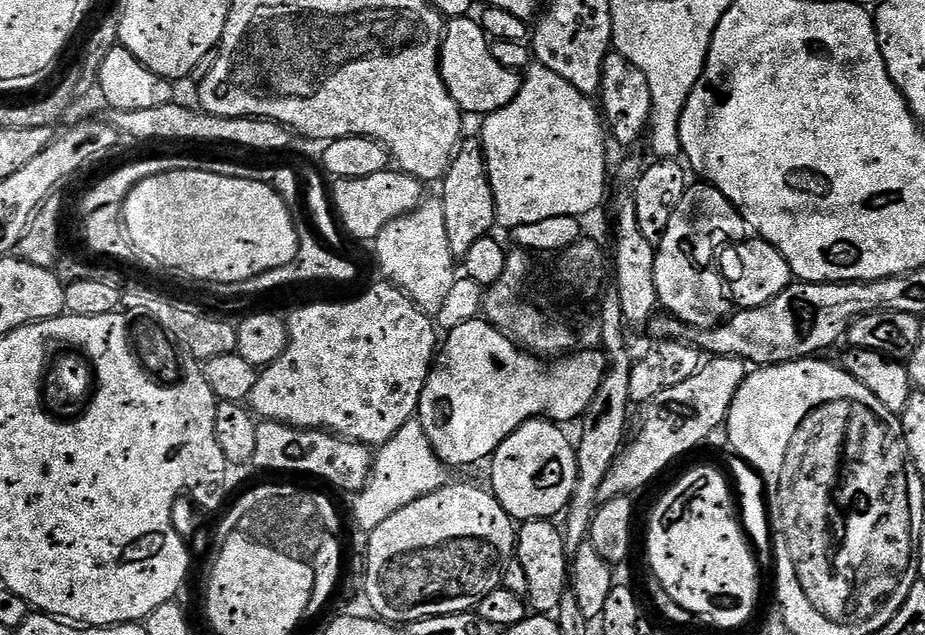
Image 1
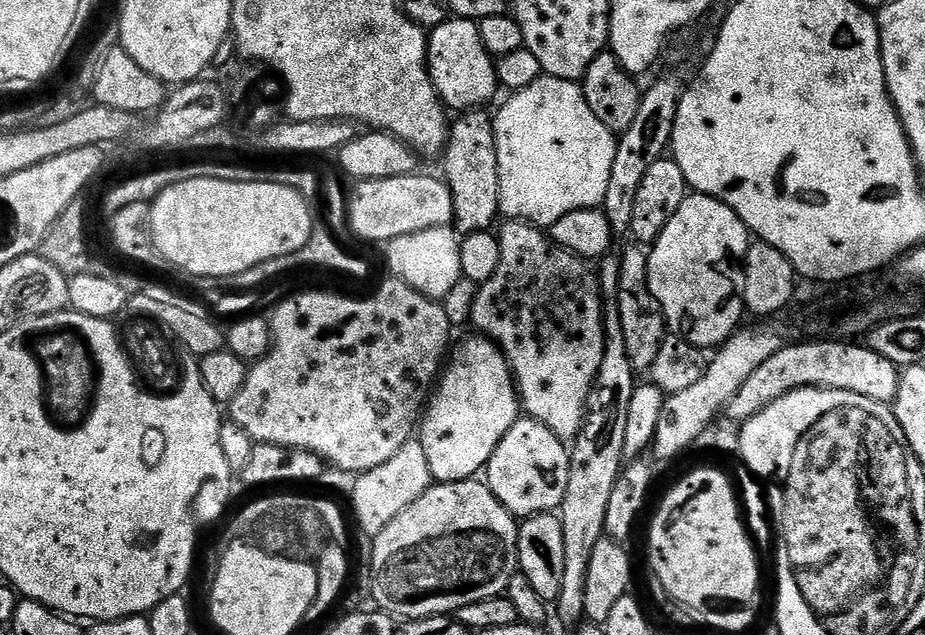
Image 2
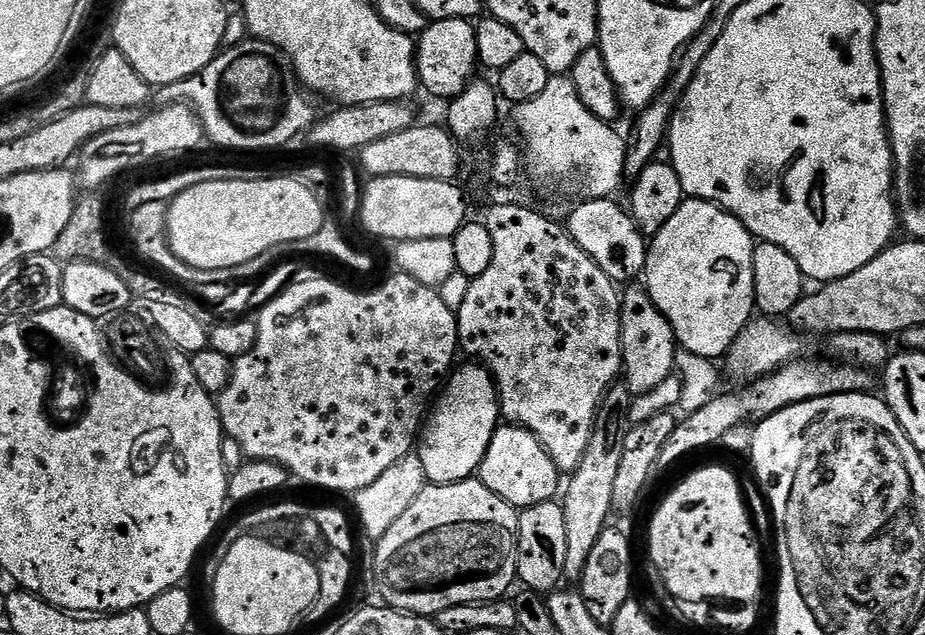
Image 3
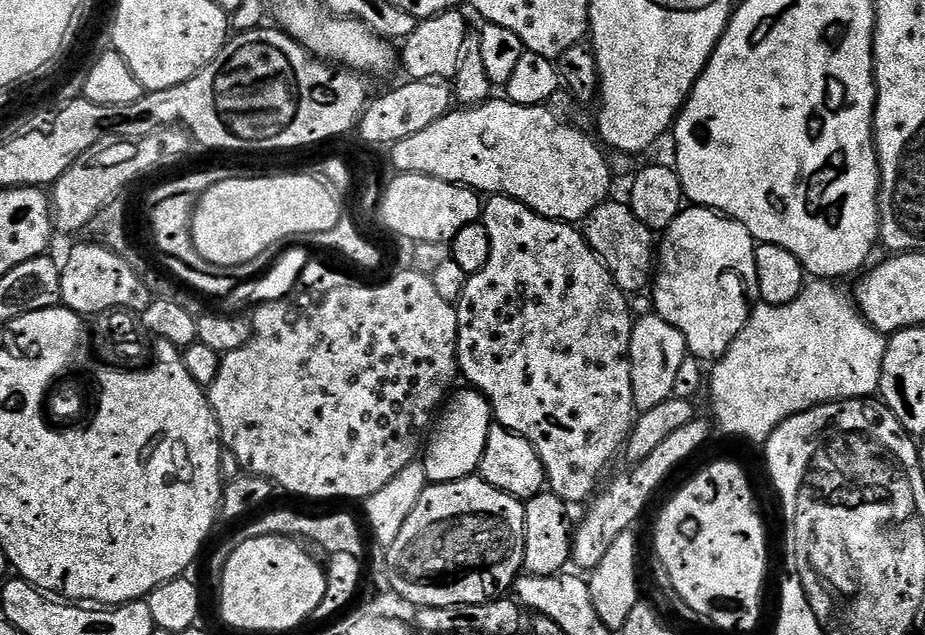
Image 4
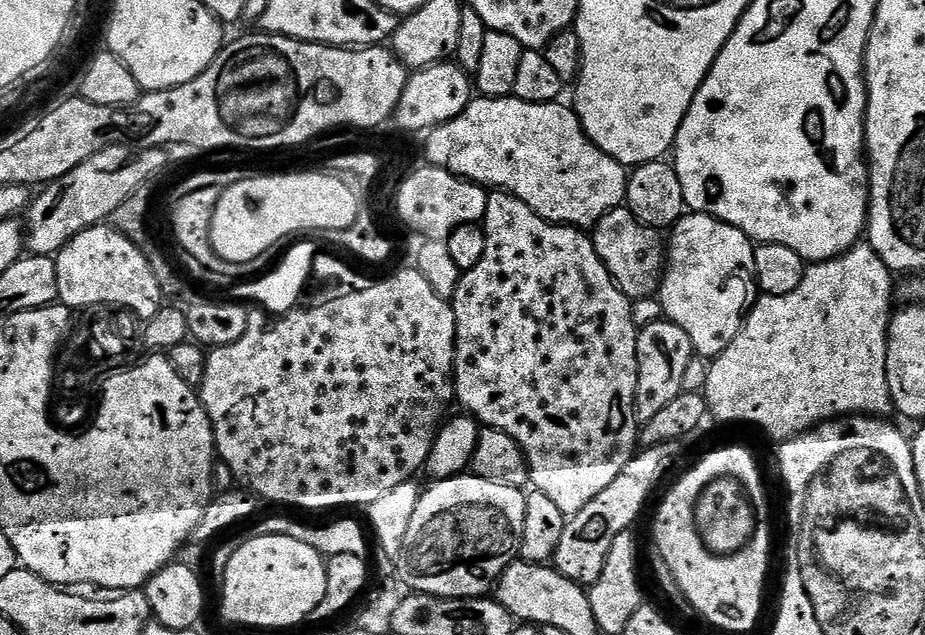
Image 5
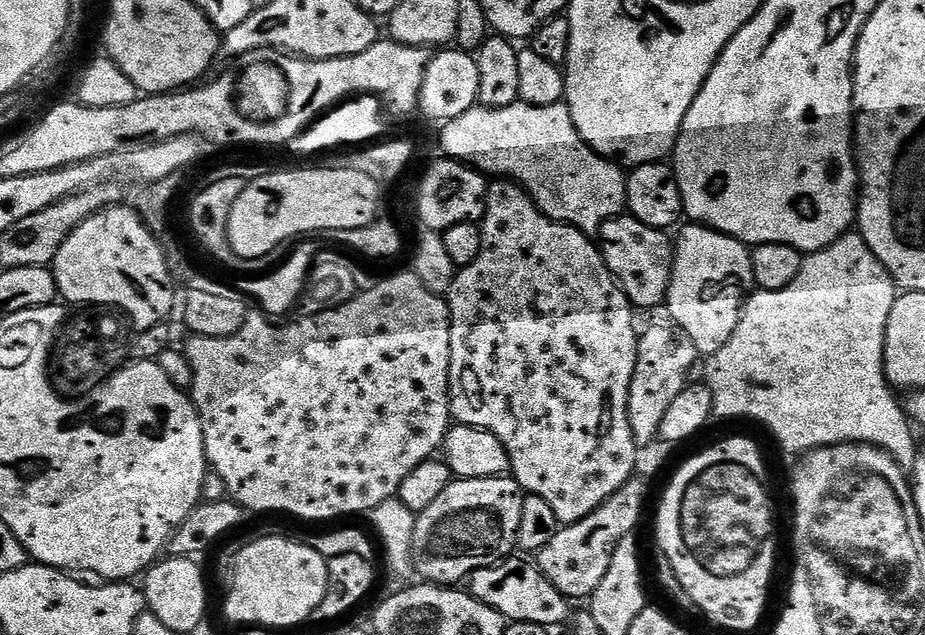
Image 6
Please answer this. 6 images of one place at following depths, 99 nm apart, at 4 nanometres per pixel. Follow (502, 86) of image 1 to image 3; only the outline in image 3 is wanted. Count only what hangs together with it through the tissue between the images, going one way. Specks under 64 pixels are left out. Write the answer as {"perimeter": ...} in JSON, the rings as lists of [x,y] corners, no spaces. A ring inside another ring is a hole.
{"perimeter":[[[433,20],[420,33],[416,40],[416,79],[421,89],[425,88],[432,96],[437,96],[441,102],[447,102],[452,97],[462,94],[466,86],[472,83],[477,75],[478,61],[476,59],[476,29],[466,20]]]}

